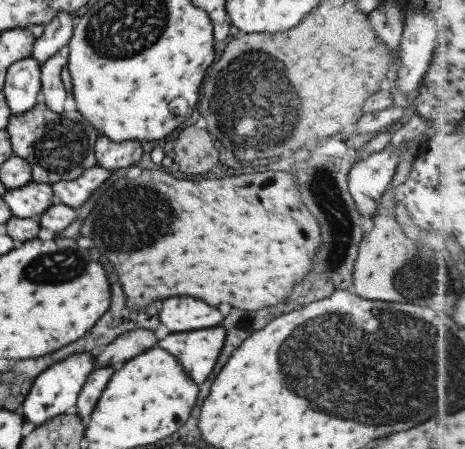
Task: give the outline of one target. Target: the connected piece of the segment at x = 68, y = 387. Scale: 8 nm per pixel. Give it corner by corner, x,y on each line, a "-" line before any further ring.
96,351
75,353
73,356
65,358
65,360
57,362
57,364
53,364
51,368
43,370
33,380
19,408
19,413
23,416
27,429
45,424
47,420
51,420
59,414
68,413
74,408
77,395
87,375
93,370
95,353

